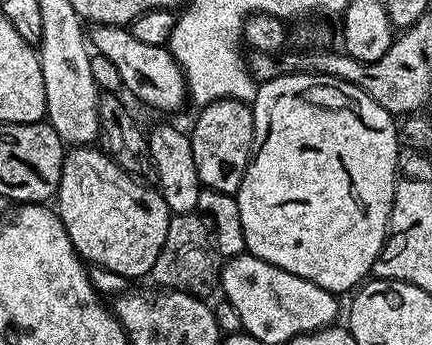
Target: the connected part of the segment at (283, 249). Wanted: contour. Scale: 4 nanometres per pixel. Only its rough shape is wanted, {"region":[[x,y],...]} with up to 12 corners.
{"region":[[331,75],[258,84],[252,255],[358,288],[401,131]]}

